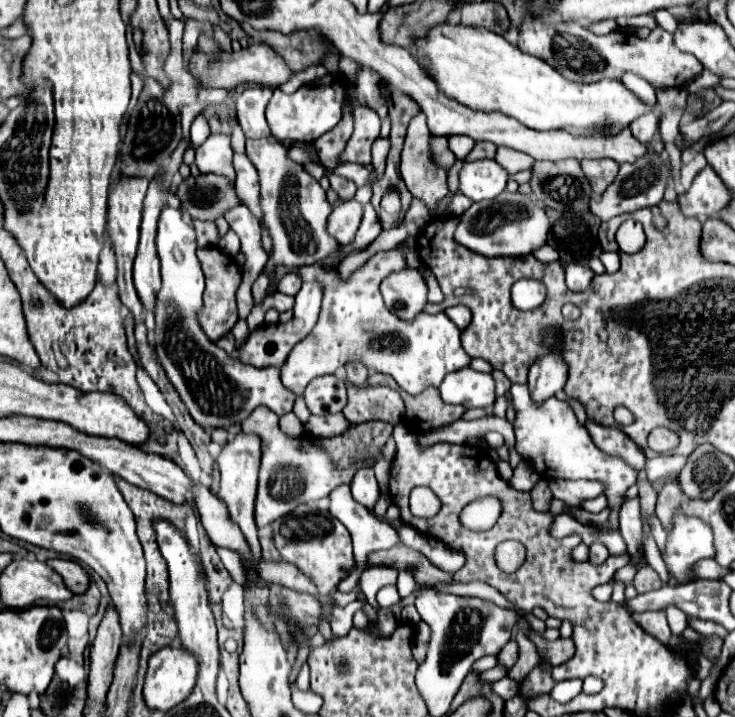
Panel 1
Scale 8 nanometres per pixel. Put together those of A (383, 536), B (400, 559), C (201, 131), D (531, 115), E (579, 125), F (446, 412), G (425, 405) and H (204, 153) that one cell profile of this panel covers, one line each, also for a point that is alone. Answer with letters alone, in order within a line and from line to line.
A
B
C
D E
F G
H

